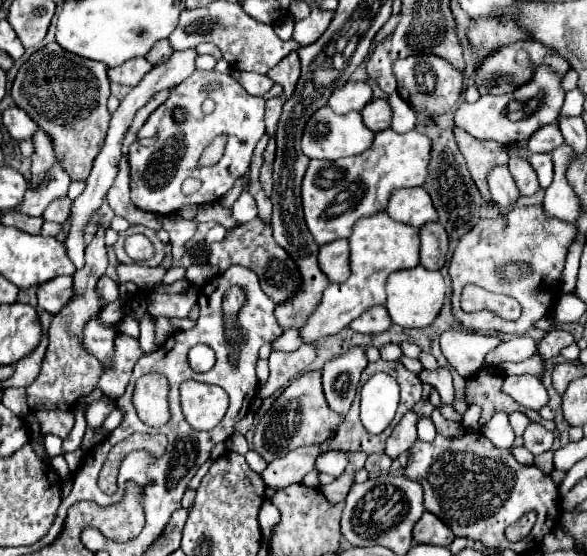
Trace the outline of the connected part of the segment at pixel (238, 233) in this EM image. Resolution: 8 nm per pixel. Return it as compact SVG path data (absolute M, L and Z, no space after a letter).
M255 217L249 223L229 229L227 237L223 241L213 243L211 253L209 253L209 265L213 271L225 271L231 265L247 265L251 271L257 273L257 277L261 281L261 289L267 293L267 297L275 305L289 301L289 297L293 297L297 293L297 289L301 289L301 281L303 281L299 277L299 269L297 269L295 261L275 243L271 223L265 223L259 217Z

